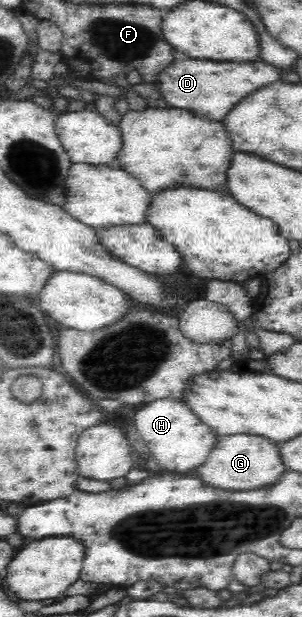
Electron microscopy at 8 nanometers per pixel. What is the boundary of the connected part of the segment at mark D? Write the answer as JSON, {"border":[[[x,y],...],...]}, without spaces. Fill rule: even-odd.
{"border":[[[184,59],[172,63],[158,75],[160,95],[166,99],[170,107],[176,109],[192,109],[196,115],[222,121],[222,117],[248,93],[254,89],[280,79],[280,70],[264,62],[238,65],[238,63],[212,63],[200,59]]]}

